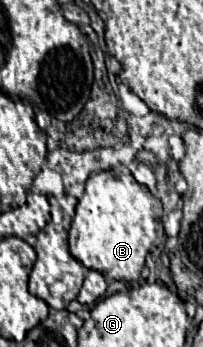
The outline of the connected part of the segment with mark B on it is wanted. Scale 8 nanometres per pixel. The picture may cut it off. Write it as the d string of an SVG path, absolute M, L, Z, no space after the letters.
M100 171L96 175L90 175L86 181L86 189L82 199L76 205L76 215L72 219L68 231L69 251L88 269L100 271L108 279L116 281L134 281L140 277L140 271L144 267L146 255L150 253L150 247L156 239L156 211L154 211L156 199L150 195L150 191L140 185L130 173L120 171Z

